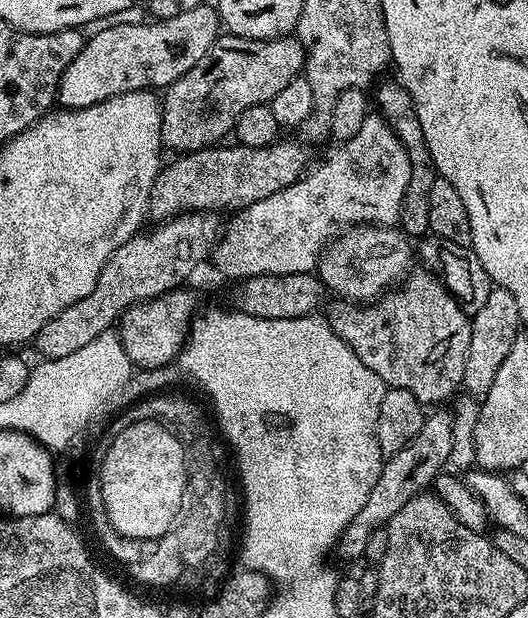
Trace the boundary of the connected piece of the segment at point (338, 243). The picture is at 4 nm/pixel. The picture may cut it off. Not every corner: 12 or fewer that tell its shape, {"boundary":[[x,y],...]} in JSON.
{"boundary":[[357,226],[315,272],[334,297],[373,302],[404,281],[414,245],[400,227]]}

